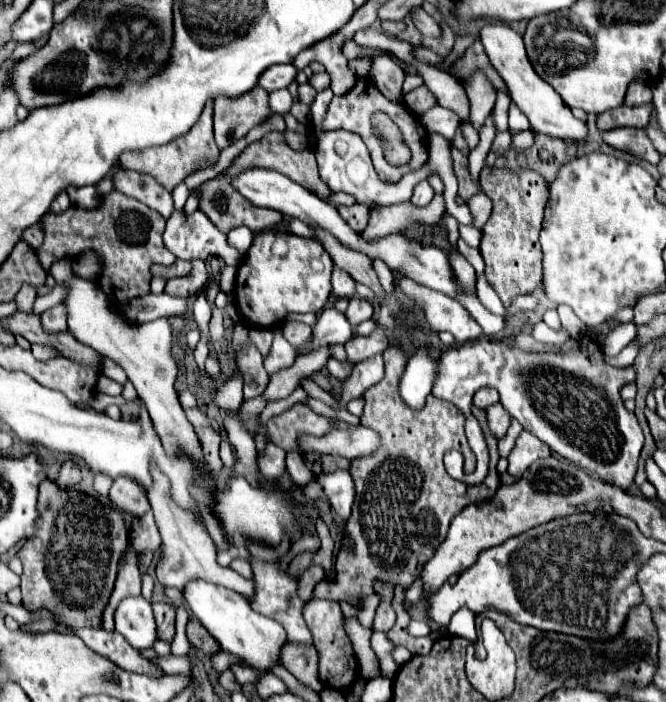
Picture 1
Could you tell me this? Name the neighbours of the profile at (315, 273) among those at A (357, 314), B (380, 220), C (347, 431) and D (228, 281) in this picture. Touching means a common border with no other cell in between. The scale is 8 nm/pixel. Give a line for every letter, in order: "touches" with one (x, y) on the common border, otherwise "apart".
A: apart
B: apart
C: apart
D: touches (235, 277)

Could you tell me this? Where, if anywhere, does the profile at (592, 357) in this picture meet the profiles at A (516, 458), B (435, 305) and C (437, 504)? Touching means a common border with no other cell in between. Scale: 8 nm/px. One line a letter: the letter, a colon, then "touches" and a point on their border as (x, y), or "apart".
A: touches (539, 439)
B: touches (470, 340)
C: touches (468, 444)

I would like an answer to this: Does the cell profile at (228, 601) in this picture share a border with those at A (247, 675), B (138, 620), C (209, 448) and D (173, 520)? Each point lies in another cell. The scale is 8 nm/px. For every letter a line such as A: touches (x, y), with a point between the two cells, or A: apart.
A: touches (253, 669)
B: apart
C: apart
D: touches (217, 586)

